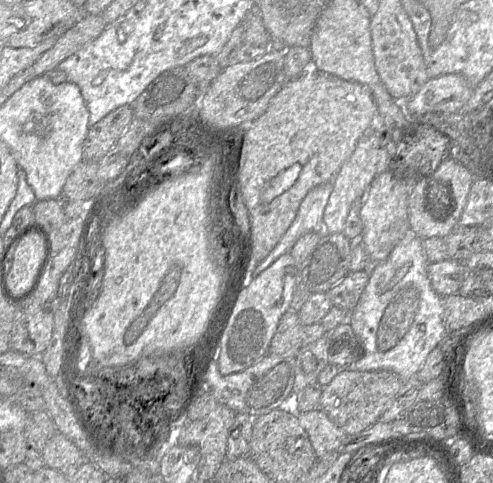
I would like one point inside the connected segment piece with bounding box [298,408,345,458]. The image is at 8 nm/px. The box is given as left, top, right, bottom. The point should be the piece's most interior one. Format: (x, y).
(325, 436)

